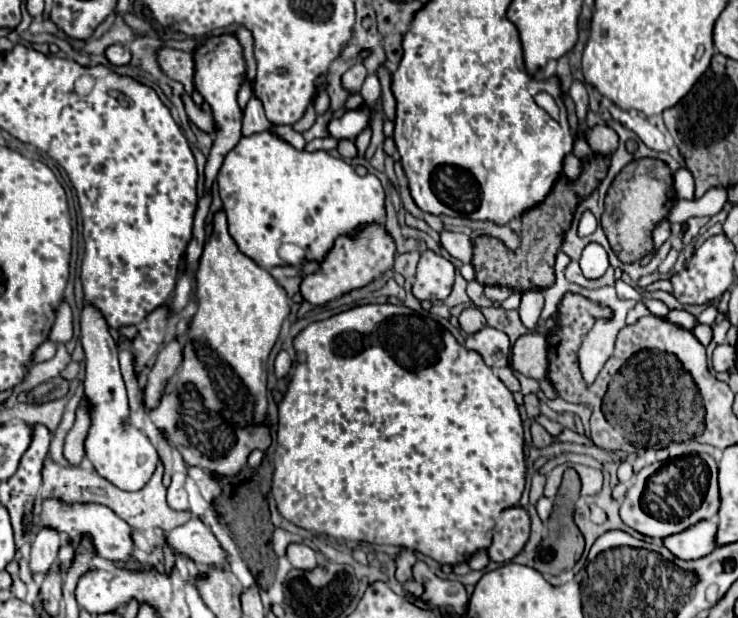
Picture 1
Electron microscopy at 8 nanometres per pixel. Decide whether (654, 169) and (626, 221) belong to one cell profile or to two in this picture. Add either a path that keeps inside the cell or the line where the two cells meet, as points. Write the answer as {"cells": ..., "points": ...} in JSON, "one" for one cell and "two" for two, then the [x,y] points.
{"cells":"one","points":[[640,199]]}

